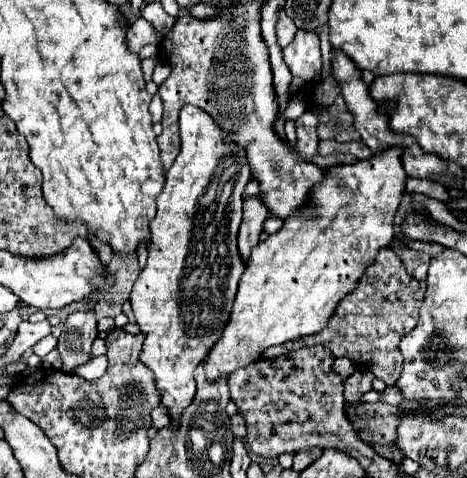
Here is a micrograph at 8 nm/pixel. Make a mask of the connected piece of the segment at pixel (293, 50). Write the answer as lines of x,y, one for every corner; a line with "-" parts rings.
299,29
295,39
283,49
283,57
291,73
301,77
305,83
315,83
321,77
319,35
315,31

